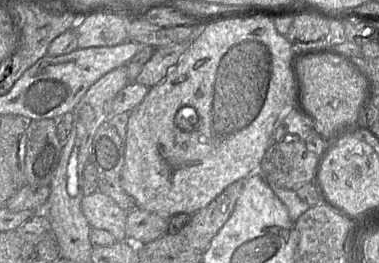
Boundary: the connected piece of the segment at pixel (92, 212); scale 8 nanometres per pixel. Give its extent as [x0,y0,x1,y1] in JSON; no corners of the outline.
[81,190,128,241]

